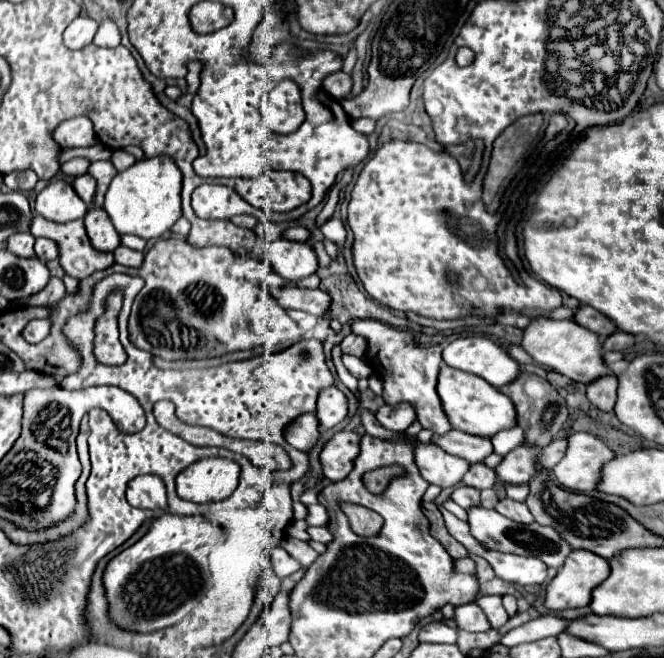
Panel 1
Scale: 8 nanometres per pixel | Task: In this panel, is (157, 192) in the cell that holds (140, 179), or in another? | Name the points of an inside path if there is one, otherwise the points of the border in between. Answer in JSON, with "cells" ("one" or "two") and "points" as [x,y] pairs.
{"cells":"one","points":[[149,185]]}

